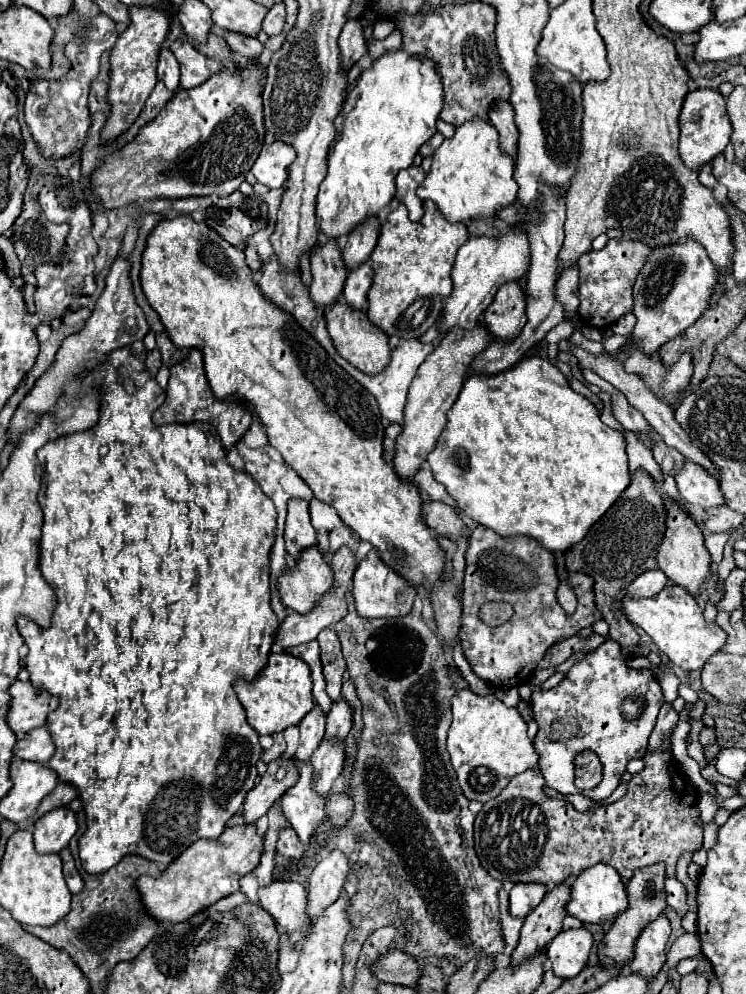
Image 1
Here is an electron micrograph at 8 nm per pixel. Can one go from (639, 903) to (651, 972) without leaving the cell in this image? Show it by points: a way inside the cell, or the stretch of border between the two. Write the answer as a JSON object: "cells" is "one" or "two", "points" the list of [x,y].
{"cells":"two","points":[[628,971],[629,962],[633,957],[634,943],[638,939],[640,931],[643,931],[648,923],[654,922],[654,919],[659,918],[664,912]]}

